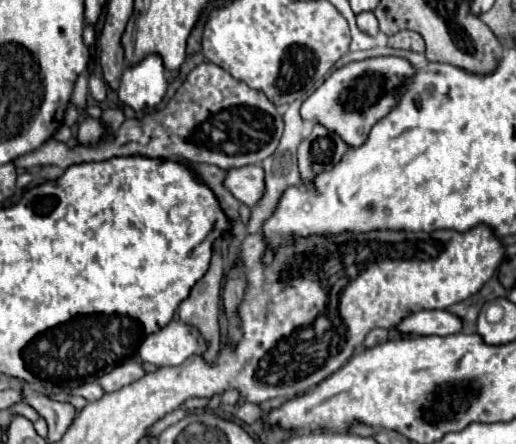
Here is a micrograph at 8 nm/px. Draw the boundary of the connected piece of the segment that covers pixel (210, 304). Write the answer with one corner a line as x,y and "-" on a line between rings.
213,248
211,264
205,276
191,288
189,298
185,298
179,306
181,322
193,324
203,332
203,338
211,342
208,350
203,354
209,364
217,358
217,350
221,348
221,334
218,323
219,294
221,294
221,280
223,280
223,258
219,248

